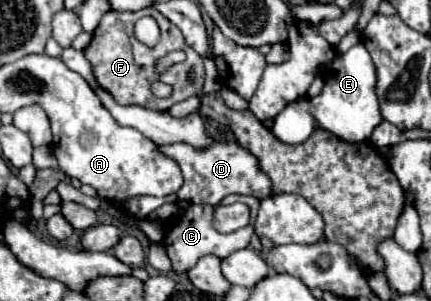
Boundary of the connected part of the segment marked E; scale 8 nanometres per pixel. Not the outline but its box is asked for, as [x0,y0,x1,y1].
[271,43,383,143]

